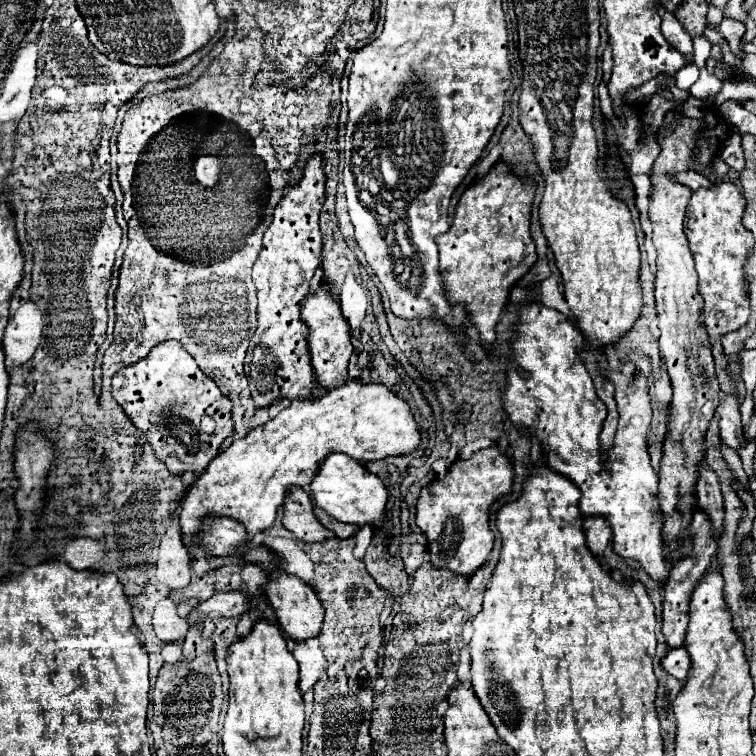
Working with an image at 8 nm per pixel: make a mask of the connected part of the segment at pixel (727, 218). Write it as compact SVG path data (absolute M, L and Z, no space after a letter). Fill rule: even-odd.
M720 182L714 188L700 188L692 194L686 208L684 232L696 260L698 290L704 298L704 326L710 338L720 338L726 332L738 330L748 322L748 282L744 264L752 254L752 234L742 224L744 196L732 182Z

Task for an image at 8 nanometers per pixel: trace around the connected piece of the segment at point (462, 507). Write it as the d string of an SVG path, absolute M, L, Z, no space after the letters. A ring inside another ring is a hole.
M484 448L470 458L458 458L444 480L436 480L422 488L416 504L416 524L428 540L430 564L434 568L446 568L460 576L474 574L488 558L494 546L494 534L490 530L490 506L496 498L504 496L512 488L514 470L510 460L498 448Z

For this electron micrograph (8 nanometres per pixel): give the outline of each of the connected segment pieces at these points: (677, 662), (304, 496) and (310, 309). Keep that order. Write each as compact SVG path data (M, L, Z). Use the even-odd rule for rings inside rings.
M682 646L670 648L668 654L662 660L662 666L668 674L672 674L674 678L678 678L682 682L682 680L686 680L686 674L688 674L688 668L690 668L690 656Z
M292 488L284 500L282 524L302 542L320 542L330 536L330 532L318 522L314 508L310 504L308 492L302 488Z
M320 282L316 292L310 292L304 298L304 308L302 308L302 320L308 324L310 328L310 336L308 336L308 348L310 348L310 356L312 356L312 368L318 376L320 386L324 388L336 388L340 384L346 382L348 378L348 358L352 356L354 348L352 348L352 332L350 326L346 322L346 318L342 316L340 310L340 302L338 296L332 296L332 290L328 288L328 284Z

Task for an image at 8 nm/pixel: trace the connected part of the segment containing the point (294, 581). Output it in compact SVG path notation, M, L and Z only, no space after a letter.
M274 570L270 582L264 586L264 594L266 594L270 606L276 612L280 628L294 642L304 642L304 640L310 640L310 638L314 638L314 636L320 634L322 620L324 620L324 606L318 600L316 592L306 582L302 582L300 578L296 578L292 574L286 574L282 570Z

